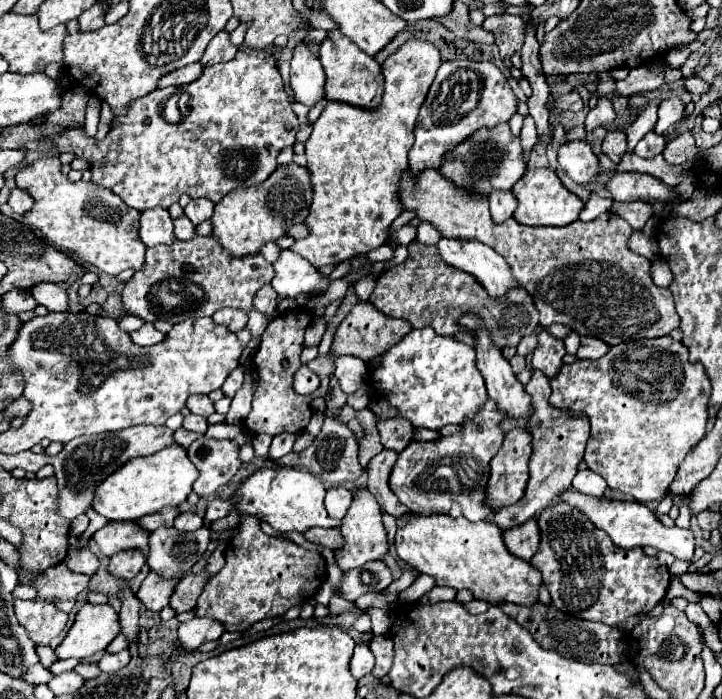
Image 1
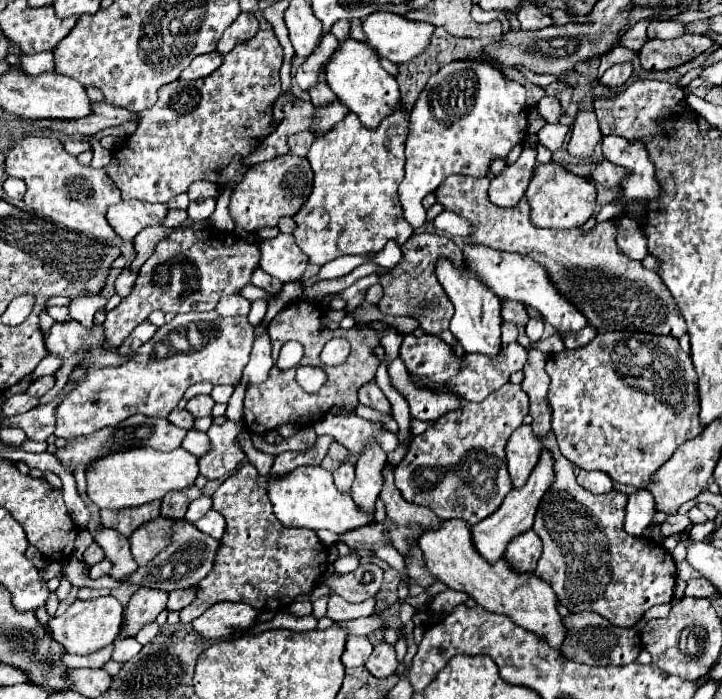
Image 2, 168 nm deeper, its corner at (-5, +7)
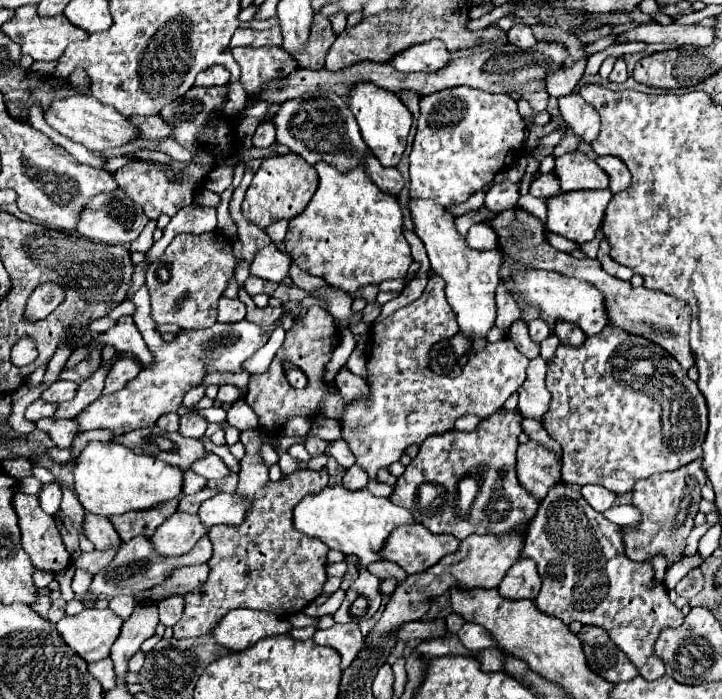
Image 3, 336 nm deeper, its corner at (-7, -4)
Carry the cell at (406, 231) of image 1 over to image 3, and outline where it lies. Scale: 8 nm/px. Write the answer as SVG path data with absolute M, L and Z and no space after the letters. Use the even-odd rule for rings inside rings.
M453 87L423 95L423 99L419 101L417 133L409 155L409 199L431 199L443 207L467 201L469 195L481 191L487 183L491 183L495 173L509 169L521 157L521 153L525 151L525 127L527 123L519 115L517 101L509 95L493 95L471 87Z

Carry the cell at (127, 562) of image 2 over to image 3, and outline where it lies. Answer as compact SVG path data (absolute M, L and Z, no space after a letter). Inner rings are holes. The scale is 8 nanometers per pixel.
M85 511L83 527L85 527L87 539L95 545L95 549L117 551L121 547L121 539L119 539L117 531L113 529L113 525L109 523L107 517L99 517L99 515L93 515L93 513Z

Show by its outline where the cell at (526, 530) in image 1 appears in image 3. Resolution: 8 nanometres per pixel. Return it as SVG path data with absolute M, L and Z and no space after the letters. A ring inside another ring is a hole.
M519 559L505 575L499 593L507 599L535 599L541 587L539 573L535 571L535 563L531 559Z

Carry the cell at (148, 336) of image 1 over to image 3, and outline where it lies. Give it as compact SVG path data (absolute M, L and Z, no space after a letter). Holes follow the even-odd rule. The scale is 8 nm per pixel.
M123 357L123 359L119 359L111 367L111 371L109 371L107 379L105 379L103 393L113 393L113 391L123 389L125 383L135 379L139 371L141 371L141 361L137 357Z

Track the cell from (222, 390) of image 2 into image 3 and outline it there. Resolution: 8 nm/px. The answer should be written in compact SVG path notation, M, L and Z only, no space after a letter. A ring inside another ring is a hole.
M239 399L231 405L231 409L227 411L227 421L233 427L237 427L239 431L257 429L257 415L253 413L253 409L243 399Z

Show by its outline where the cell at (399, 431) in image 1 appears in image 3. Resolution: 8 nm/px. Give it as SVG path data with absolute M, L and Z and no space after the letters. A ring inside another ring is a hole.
M341 369L335 377L337 389L343 395L345 401L359 401L359 399L369 399L371 389L367 387L367 379L353 375L349 369Z

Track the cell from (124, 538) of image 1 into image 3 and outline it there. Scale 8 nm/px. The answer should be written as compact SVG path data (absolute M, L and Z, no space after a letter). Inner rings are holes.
M173 499L171 503L161 503L159 507L153 507L151 511L129 511L127 515L113 515L111 523L115 531L119 533L121 541L133 539L137 535L151 537L155 529L175 511L177 511L177 499Z

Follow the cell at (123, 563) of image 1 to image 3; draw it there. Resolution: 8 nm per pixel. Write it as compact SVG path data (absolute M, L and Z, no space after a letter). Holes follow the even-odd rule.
M175 513L163 525L157 527L151 543L159 555L179 557L187 555L195 547L195 543L207 533L207 527L201 525L197 515Z

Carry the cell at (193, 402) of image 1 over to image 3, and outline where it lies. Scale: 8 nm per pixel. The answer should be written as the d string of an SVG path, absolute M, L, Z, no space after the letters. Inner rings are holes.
M191 409L187 415L181 417L181 429L179 433L185 437L203 437L205 431L209 427L209 421L205 417L201 417L195 409Z

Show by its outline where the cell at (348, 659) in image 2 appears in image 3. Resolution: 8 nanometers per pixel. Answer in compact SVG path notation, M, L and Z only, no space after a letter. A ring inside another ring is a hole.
M357 623L333 625L327 631L317 629L313 635L313 641L317 645L329 645L329 647L337 649L341 655L341 669L347 669L359 657L359 651L365 647L363 635L361 635Z

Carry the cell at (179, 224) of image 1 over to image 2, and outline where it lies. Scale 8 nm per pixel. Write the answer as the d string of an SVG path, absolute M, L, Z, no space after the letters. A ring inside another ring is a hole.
M169 210L167 212L167 216L165 216L165 222L163 222L163 226L179 226L179 224L183 224L183 220L187 218L187 212L185 210Z

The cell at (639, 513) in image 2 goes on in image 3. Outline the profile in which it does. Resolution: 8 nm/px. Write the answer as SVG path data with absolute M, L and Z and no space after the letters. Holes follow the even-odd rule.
M617 505L617 507L611 507L611 509L607 509L605 513L603 513L609 521L613 521L613 523L617 523L617 525L631 525L631 527L637 527L637 523L639 523L639 519L641 519L641 515L639 515L639 511L635 509L635 505L631 505L631 507L625 507L625 505Z

